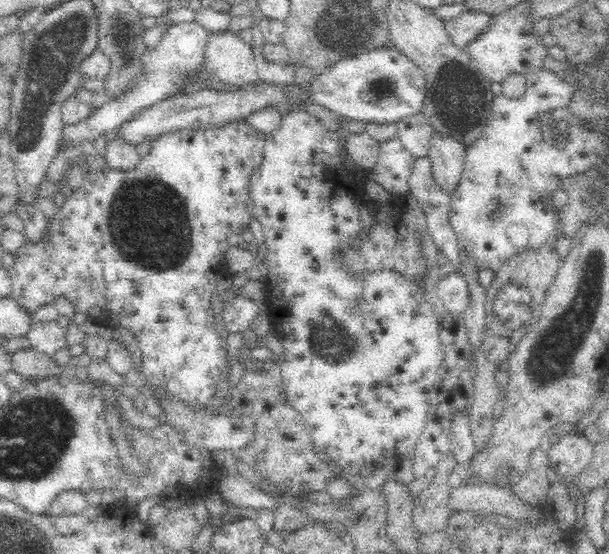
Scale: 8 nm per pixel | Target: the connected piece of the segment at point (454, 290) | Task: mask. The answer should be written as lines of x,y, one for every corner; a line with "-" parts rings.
449,273
439,277
437,296
434,300
439,308
447,308
451,312
464,312
468,302
467,284
459,273

